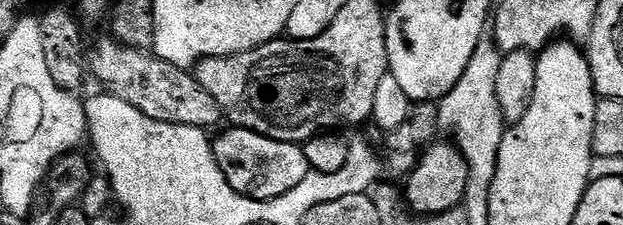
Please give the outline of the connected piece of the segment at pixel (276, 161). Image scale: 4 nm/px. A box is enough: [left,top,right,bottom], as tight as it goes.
[212,128,309,202]

